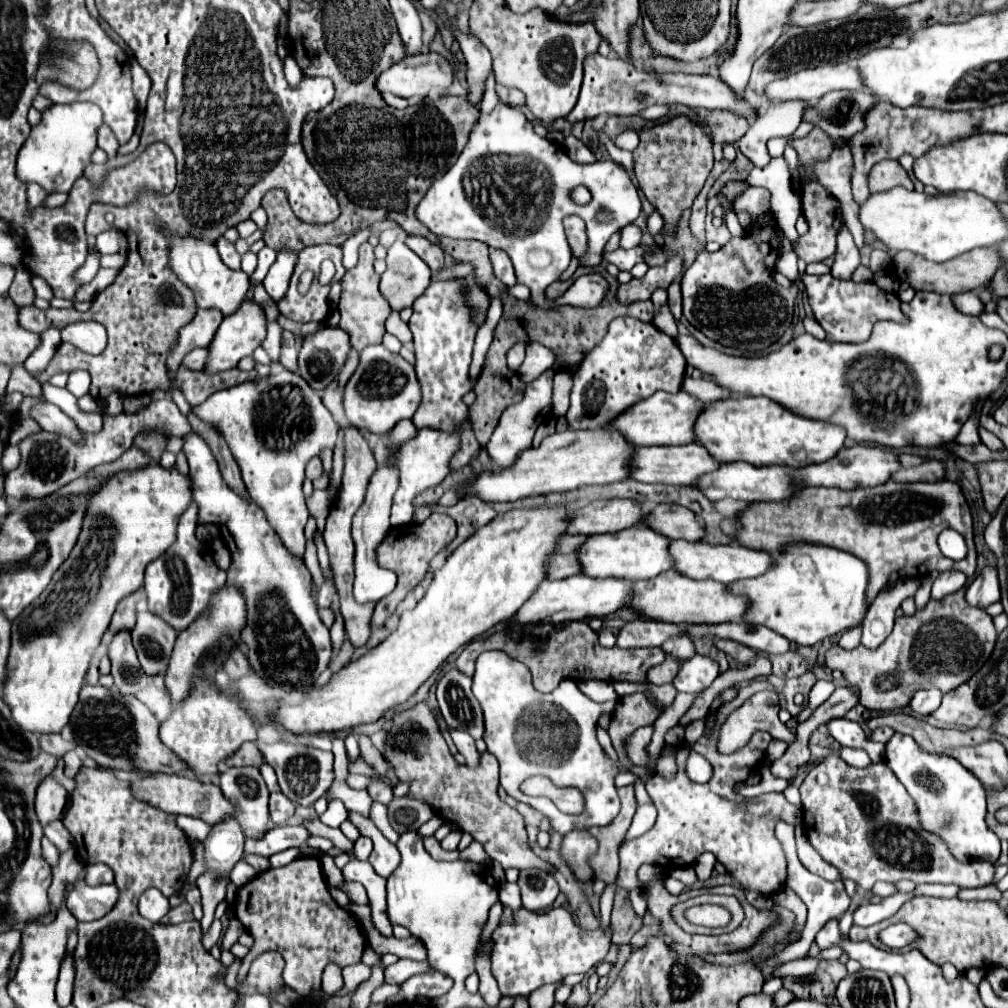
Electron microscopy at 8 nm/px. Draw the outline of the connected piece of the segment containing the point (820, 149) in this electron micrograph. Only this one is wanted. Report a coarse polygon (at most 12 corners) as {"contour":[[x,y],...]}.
{"contour":[[822,129],[790,143],[800,161],[826,159],[834,141]]}

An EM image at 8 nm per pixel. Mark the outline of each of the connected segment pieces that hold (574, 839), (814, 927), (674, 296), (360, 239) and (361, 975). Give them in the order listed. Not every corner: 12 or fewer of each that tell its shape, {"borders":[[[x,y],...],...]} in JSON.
{"borders":[[[570,831],[560,853],[582,881],[592,881],[588,867],[596,839],[588,831]],[[778,823],[786,885],[808,907],[810,943],[828,917],[846,913],[842,881],[810,873],[796,855],[794,827]],[[680,281],[668,287],[668,305],[676,319],[682,317]],[[362,229],[342,245],[344,267],[358,263],[358,247],[366,243],[372,229]],[[364,963],[344,967],[344,983],[362,983],[372,969]]]}

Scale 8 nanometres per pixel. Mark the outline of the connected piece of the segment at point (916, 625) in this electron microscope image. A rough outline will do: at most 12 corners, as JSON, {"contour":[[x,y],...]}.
{"contour":[[960,589],[898,617],[876,649],[834,645],[860,703],[948,693],[998,635]]}

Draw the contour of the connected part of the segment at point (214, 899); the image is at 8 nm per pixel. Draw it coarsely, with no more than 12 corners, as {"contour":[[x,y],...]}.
{"contour":[[214,873],[196,879],[202,893],[202,931],[208,931],[214,909],[226,897],[226,881]]}

